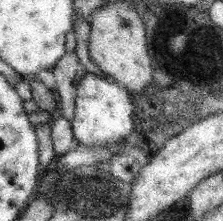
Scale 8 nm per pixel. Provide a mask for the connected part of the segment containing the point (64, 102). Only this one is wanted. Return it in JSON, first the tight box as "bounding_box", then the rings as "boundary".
{"bounding_box":[51,48,87,123],"boundary":[[[71,48],[67,55],[63,55],[52,67],[51,73],[55,78],[53,89],[60,117],[64,117],[67,123],[72,123],[74,118],[74,99],[79,81],[87,74],[85,67],[78,62],[78,56]]]}

